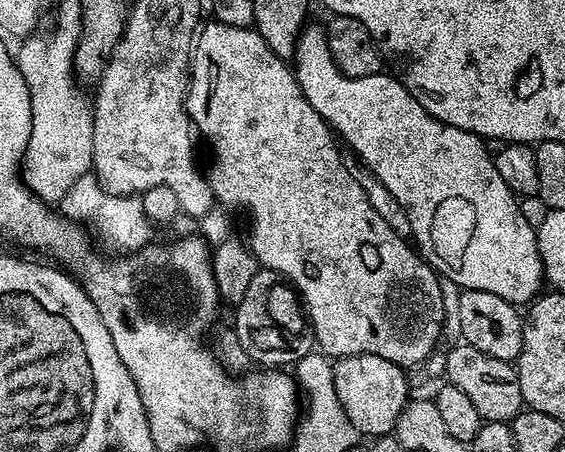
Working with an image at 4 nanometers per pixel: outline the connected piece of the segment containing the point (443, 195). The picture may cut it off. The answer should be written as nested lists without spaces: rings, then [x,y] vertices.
[[[306,25],[302,28],[301,35],[297,41],[295,74],[301,95],[311,105],[311,109],[320,111],[325,116],[326,123],[339,136],[340,142],[346,148],[349,146],[358,155],[354,156],[360,160],[363,166],[372,175],[377,175],[379,181],[383,181],[383,185],[387,185],[387,193],[392,193],[395,196],[395,201],[399,201],[399,205],[403,205],[403,209],[407,213],[407,221],[411,221],[411,229],[413,230],[412,242],[415,244],[421,258],[430,264],[434,271],[444,276],[446,280],[449,278],[457,286],[457,289],[466,291],[483,289],[483,293],[495,293],[495,297],[503,297],[508,303],[514,305],[522,305],[521,303],[525,302],[525,304],[528,304],[538,298],[539,292],[542,290],[542,288],[540,289],[541,283],[543,287],[543,272],[541,269],[541,254],[537,244],[537,232],[534,224],[532,222],[529,224],[528,217],[521,212],[521,207],[517,204],[520,203],[518,196],[513,194],[513,190],[509,188],[507,181],[503,181],[503,177],[499,177],[499,169],[495,169],[493,164],[493,155],[491,151],[485,148],[488,147],[486,140],[482,139],[480,135],[464,131],[455,125],[447,125],[443,121],[439,121],[431,113],[427,113],[427,109],[423,109],[423,105],[419,105],[419,101],[415,101],[415,97],[411,97],[411,93],[405,88],[400,78],[394,77],[392,74],[382,73],[371,77],[348,79],[335,65],[335,61],[331,57],[331,49],[327,45],[324,26],[312,27],[312,25]]]

